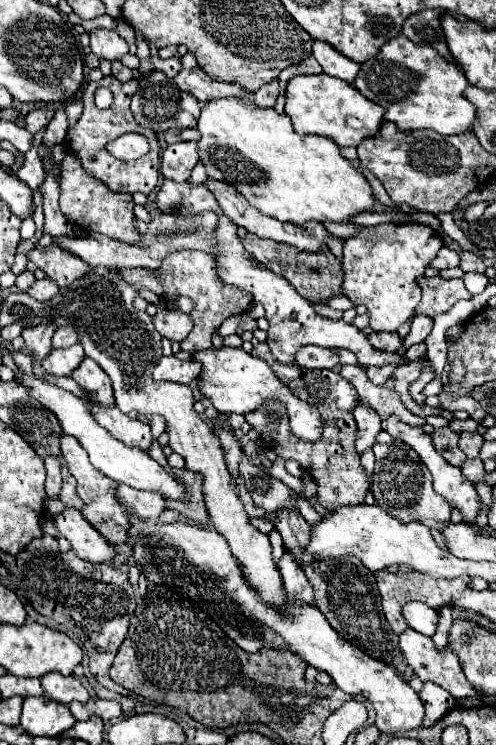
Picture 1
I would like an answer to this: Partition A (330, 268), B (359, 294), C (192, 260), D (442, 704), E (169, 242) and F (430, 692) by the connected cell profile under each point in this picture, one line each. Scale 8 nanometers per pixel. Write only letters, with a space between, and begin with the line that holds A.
A
B
C
D F
E

